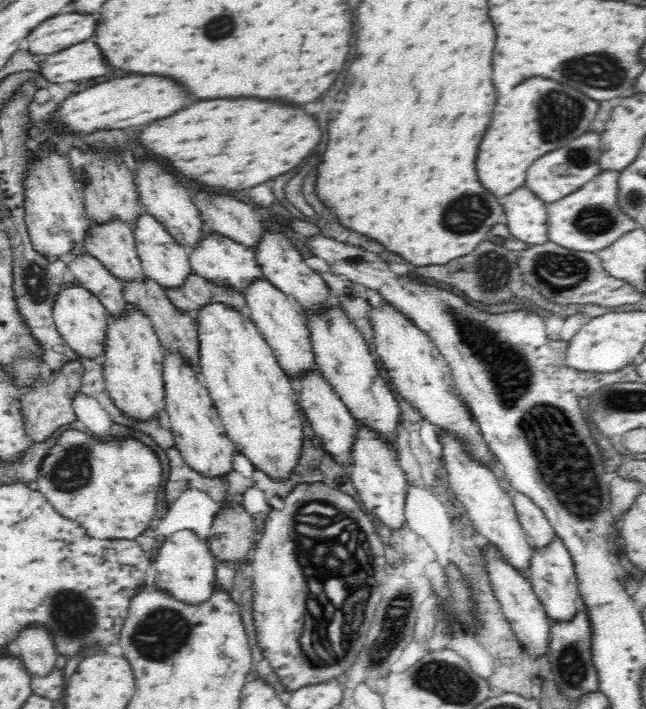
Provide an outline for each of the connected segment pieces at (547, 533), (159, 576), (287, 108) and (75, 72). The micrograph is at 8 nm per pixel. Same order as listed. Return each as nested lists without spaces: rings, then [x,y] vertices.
[[[511,489],[510,495],[517,510],[520,524],[532,547],[536,549],[548,544],[555,536],[555,528],[548,520],[543,507],[538,506],[532,497],[519,490]]]
[[[176,530],[165,536],[157,559],[155,582],[172,590],[178,598],[191,602],[203,600],[215,584],[215,561],[216,556],[206,536],[200,536],[195,530]]]
[[[218,98],[196,102],[182,114],[152,124],[144,130],[142,144],[208,186],[244,190],[294,170],[320,146],[322,136],[314,114],[280,98]]]
[[[81,42],[60,52],[42,57],[40,73],[51,82],[70,85],[80,78],[92,78],[112,72],[102,48],[96,42]]]

